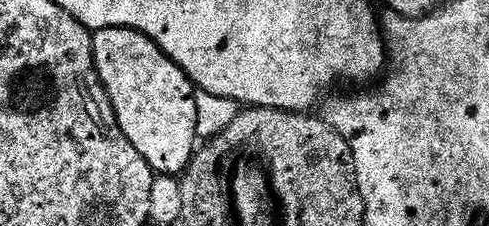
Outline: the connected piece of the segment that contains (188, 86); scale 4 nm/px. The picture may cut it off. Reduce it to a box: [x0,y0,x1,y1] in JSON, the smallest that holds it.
[93,29,199,177]

